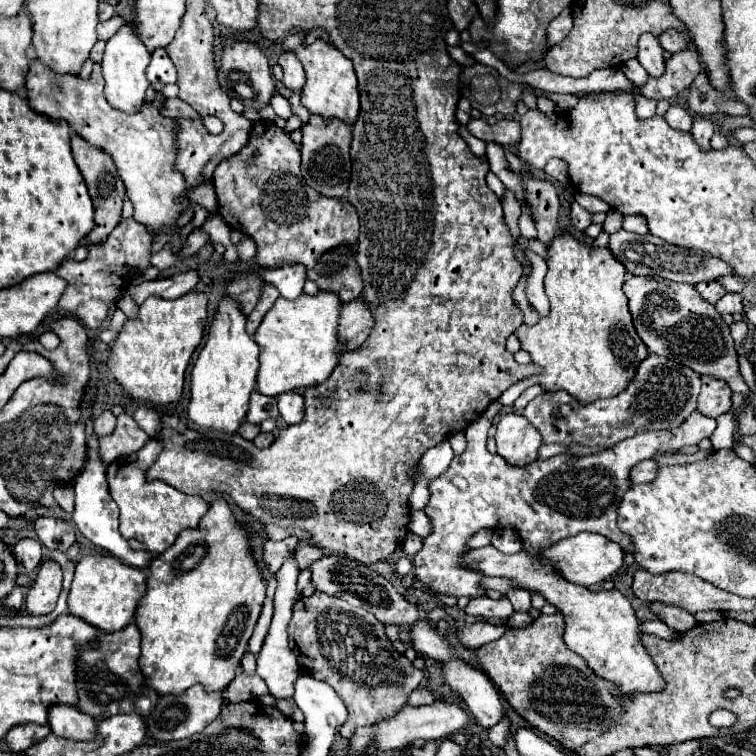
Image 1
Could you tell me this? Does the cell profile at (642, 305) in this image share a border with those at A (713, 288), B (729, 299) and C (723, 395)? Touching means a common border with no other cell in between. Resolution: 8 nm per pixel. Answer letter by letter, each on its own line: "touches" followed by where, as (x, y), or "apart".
A: touches (703, 297)
B: touches (717, 311)
C: touches (720, 379)

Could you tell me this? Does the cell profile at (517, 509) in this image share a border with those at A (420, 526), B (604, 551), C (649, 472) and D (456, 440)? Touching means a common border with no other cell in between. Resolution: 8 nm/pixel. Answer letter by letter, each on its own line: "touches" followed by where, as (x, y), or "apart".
A: touches (429, 523)
B: touches (591, 532)
C: touches (634, 466)
D: touches (466, 444)

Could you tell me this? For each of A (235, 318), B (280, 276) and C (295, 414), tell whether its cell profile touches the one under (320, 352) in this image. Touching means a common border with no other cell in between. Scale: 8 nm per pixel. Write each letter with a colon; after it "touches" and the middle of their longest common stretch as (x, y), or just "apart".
A: touches (258, 360)
B: touches (290, 298)
C: touches (288, 390)

